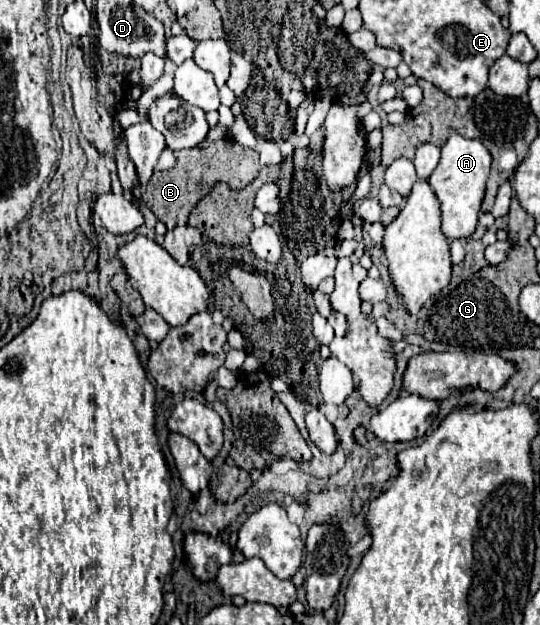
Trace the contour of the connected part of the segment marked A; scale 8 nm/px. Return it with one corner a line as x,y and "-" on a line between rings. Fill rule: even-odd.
452,133
442,147
442,157
434,173
430,175
430,185
442,205
442,233
448,239
470,237
478,223
480,203
484,197
486,179
490,175
492,155
488,147
478,139
466,139
460,133

